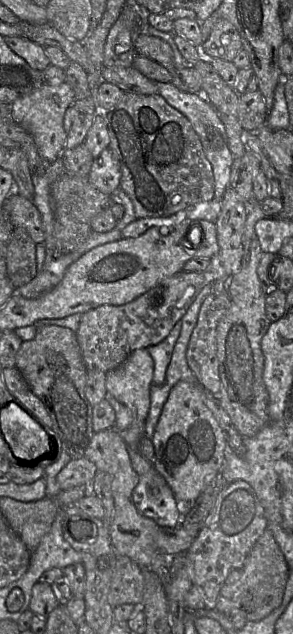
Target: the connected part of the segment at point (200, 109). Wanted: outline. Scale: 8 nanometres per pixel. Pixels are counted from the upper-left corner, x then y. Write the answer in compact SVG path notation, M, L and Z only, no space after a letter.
M156 82L159 94L169 105L180 111L191 122L203 145L204 153L212 165L215 179L215 199L222 200L229 186L233 155L227 145L227 134L220 114L215 107L200 93L181 91L172 82Z

